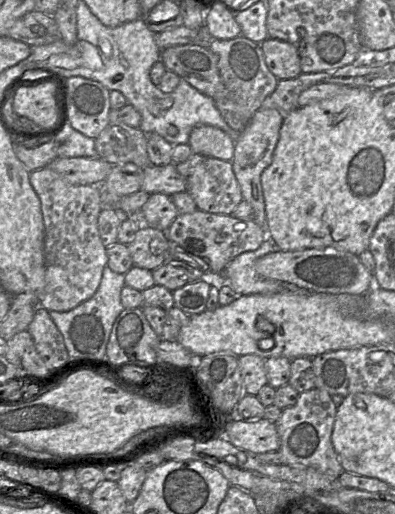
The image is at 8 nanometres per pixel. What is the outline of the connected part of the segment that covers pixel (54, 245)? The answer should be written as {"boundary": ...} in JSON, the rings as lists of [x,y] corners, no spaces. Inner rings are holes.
{"boundary":[[[49,167],[32,171],[30,183],[41,201],[45,229],[45,279],[40,305],[47,311],[67,312],[96,293],[108,262],[98,230],[104,190],[100,185],[72,185]]]}

